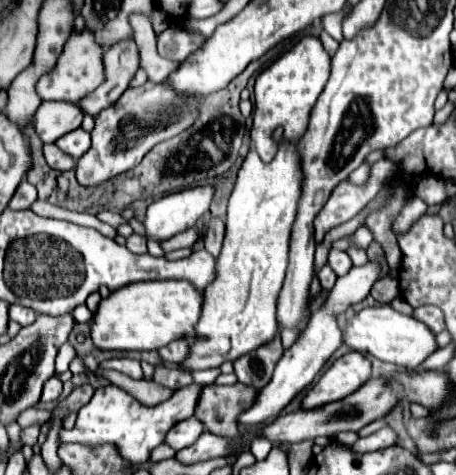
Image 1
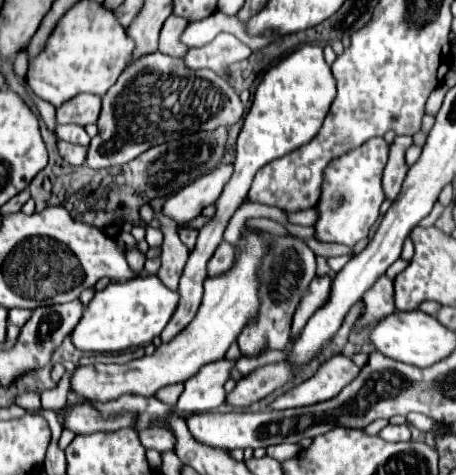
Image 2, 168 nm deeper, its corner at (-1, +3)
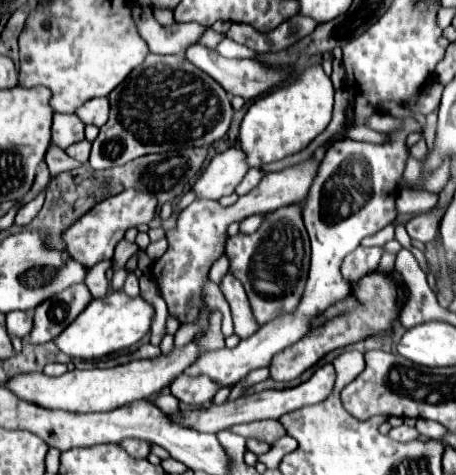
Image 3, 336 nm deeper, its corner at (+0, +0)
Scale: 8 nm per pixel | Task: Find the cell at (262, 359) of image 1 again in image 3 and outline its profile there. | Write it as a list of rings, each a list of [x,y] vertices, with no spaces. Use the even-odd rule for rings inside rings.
[[[299,203],[267,213],[263,225],[251,235],[237,233],[235,237],[229,237],[225,243],[225,253],[231,261],[229,271],[241,279],[247,291],[253,317],[259,327],[295,311],[303,297],[311,257],[309,237],[301,219]]]

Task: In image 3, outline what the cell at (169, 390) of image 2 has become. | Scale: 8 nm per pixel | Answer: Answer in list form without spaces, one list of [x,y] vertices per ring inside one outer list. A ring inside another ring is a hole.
[[[181,375],[181,379],[175,379],[171,383],[171,393],[189,405],[207,405],[213,401],[215,393],[217,393],[217,383],[213,383],[211,379],[201,377],[189,377],[189,375]]]

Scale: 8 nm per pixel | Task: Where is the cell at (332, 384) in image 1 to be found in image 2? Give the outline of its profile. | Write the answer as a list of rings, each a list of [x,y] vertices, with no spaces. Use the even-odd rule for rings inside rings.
[[[332,356],[318,368],[318,372],[312,378],[278,396],[274,402],[268,404],[268,408],[286,410],[326,402],[334,398],[346,384],[350,384],[358,376],[358,372],[360,368],[348,356]]]

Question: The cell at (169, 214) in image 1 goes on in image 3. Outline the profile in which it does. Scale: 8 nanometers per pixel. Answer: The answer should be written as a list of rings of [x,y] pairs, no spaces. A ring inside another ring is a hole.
[[[231,147],[211,159],[199,181],[193,185],[193,193],[197,199],[221,199],[223,195],[231,195],[235,187],[245,177],[245,155],[241,149]]]

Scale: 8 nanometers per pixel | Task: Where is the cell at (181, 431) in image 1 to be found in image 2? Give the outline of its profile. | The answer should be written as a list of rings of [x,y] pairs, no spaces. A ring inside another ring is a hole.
[[[146,428],[138,432],[138,438],[144,448],[154,448],[158,452],[166,452],[174,448],[174,434],[164,428]]]

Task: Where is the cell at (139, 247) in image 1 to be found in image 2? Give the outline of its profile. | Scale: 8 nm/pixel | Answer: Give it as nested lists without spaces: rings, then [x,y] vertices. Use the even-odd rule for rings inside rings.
[[[132,248],[128,254],[126,254],[126,260],[130,262],[130,268],[134,268],[134,272],[142,272],[142,268],[144,268],[144,262],[146,262],[146,258],[144,258],[144,254],[138,250],[138,248]]]

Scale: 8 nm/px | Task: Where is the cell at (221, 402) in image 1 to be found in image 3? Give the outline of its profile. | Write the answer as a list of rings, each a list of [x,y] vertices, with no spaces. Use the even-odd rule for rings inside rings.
[[[369,273],[359,283],[361,285],[359,285],[355,297],[359,299],[361,307],[357,307],[353,313],[347,313],[347,315],[341,315],[341,317],[327,321],[325,327],[321,327],[321,331],[317,331],[317,335],[309,335],[309,339],[301,339],[295,345],[287,347],[285,351],[277,353],[269,365],[273,381],[297,379],[303,371],[313,367],[329,351],[339,349],[339,347],[347,347],[347,345],[351,345],[359,339],[365,339],[369,335],[379,335],[379,333],[391,331],[393,321],[397,321],[397,317],[399,317],[399,311],[395,307],[397,287],[393,287],[393,283],[389,283],[389,275],[381,275],[381,273]]]

